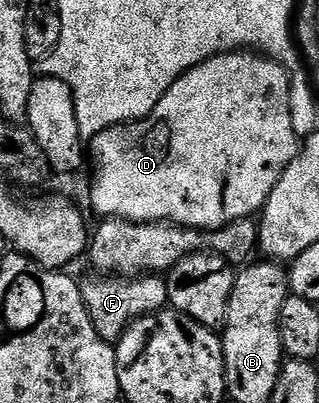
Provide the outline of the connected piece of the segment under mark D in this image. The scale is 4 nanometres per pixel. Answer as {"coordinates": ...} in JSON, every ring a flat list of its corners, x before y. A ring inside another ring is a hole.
{"coordinates":[[230,51,227,55,215,55,202,61,194,69,190,69,154,105,154,109,144,119,133,123,114,125,102,133,98,133,90,141,90,167,92,163,92,207,100,217,109,219,125,219,131,223,175,223,178,227,195,227,198,231,216,231,239,219,250,219,259,216,264,210,270,193,274,193,274,185,282,177,282,173,294,161,298,150,298,137,294,133,294,125,290,117,290,93,292,82,288,79,288,71,280,63,275,63,267,55,255,51]]}

